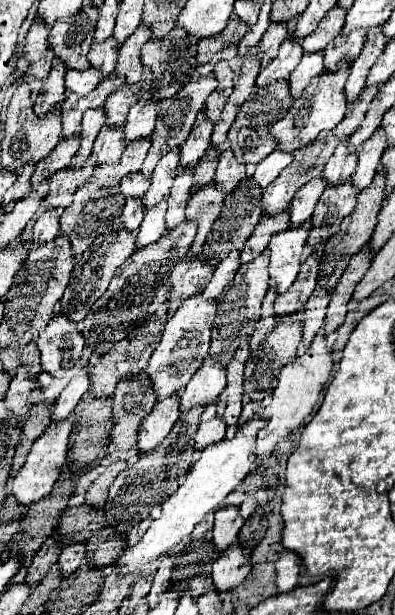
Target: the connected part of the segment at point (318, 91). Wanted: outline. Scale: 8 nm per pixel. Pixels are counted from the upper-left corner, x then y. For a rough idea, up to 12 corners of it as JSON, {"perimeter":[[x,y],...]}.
{"perimeter":[[349,61],[323,71],[271,127],[293,153],[343,121]]}

